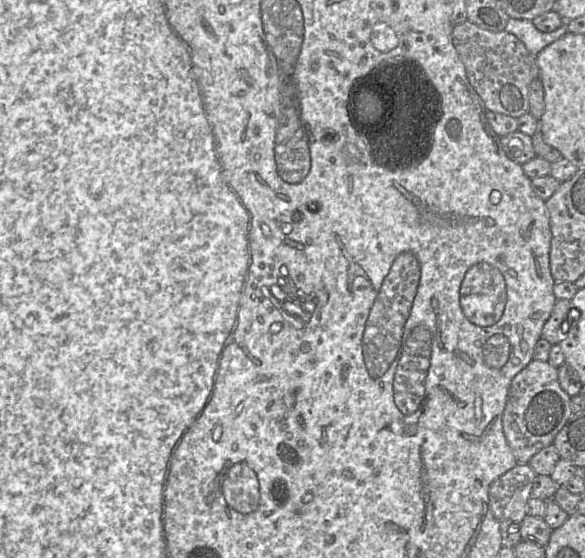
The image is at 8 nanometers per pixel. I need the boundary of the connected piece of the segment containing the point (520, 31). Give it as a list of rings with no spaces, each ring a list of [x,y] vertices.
[[[509,18],[505,30],[515,35],[534,56],[537,56],[543,48],[568,32],[567,23],[568,21],[564,21],[555,31],[544,33],[534,26],[532,20]]]

